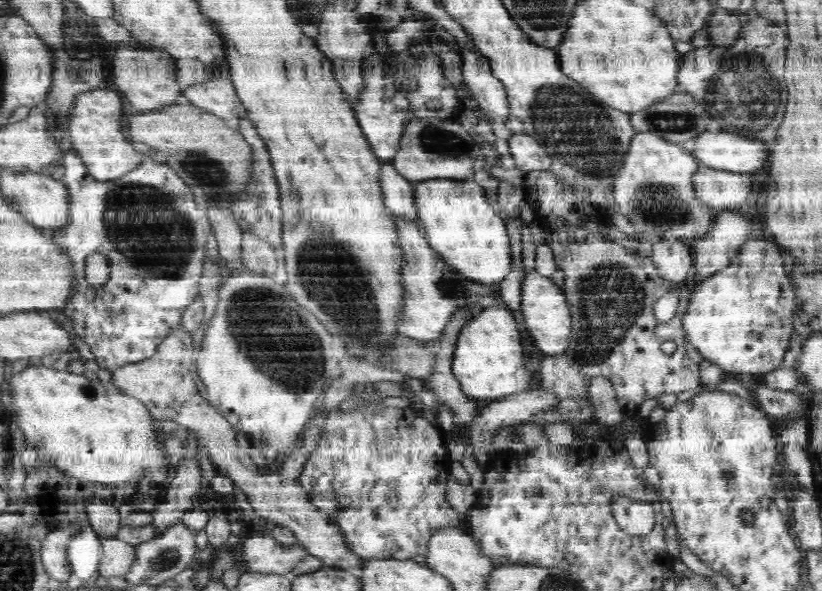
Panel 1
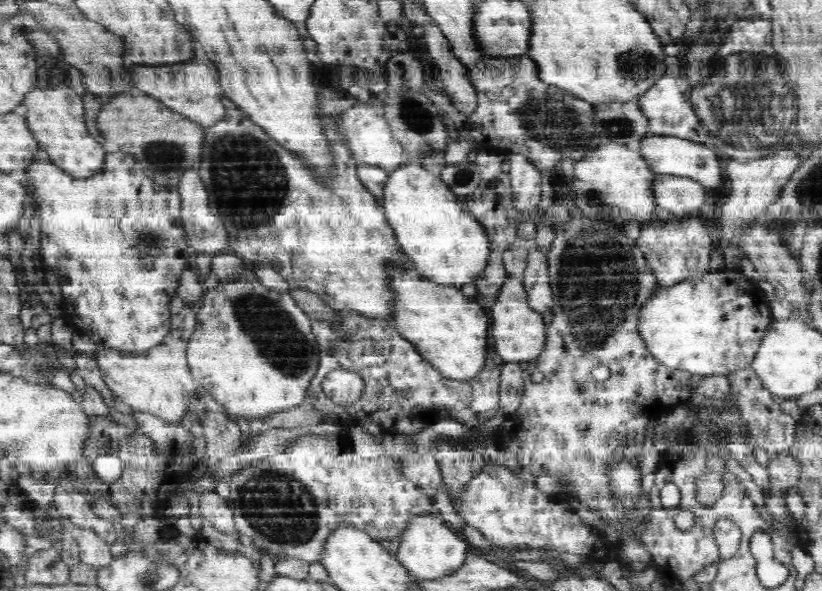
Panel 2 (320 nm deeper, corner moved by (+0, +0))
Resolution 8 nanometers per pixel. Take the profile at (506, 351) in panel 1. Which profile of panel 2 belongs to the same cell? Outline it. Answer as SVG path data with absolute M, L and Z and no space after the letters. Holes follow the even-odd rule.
M409 271L408 274L397 274L393 286L397 291L397 312L396 318L392 320L397 329L412 339L420 347L420 351L425 355L426 360L433 364L444 377L455 381L477 380L485 372L486 356L488 356L488 316L487 308L480 299L468 298L456 285L444 286L430 279L420 278L415 271Z

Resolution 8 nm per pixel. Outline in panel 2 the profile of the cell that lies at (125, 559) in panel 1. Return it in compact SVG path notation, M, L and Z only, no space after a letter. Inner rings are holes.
M70 523L66 530L68 533L73 533L72 537L79 544L79 555L82 563L94 566L97 569L112 564L114 556L110 552L110 544L98 537L96 533L74 527Z

